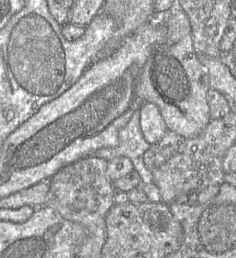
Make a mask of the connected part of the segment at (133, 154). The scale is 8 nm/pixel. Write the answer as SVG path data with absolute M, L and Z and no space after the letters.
M140 108L137 109L129 122L119 130L119 144L113 148L100 148L92 155L105 159L108 162L113 158L129 158L140 177L141 181L152 183L153 175L146 168L143 160L144 153L151 147L141 131Z

